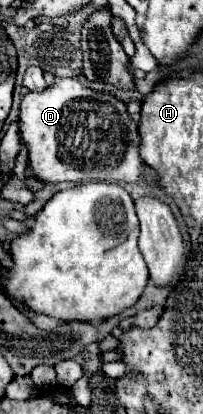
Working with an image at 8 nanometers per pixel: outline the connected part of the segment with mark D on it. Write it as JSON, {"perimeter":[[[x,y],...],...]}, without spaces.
{"perimeter":[[[56,78],[56,82],[52,86],[46,86],[46,90],[28,92],[22,98],[22,104],[20,104],[20,136],[22,136],[22,142],[28,146],[28,162],[30,162],[30,168],[38,180],[44,180],[44,182],[94,182],[96,180],[96,182],[134,182],[136,184],[136,182],[144,182],[144,178],[146,178],[146,172],[144,172],[146,164],[140,158],[138,124],[130,118],[126,104],[122,100],[114,98],[112,94],[88,98],[86,84],[80,84],[76,78]]]}

